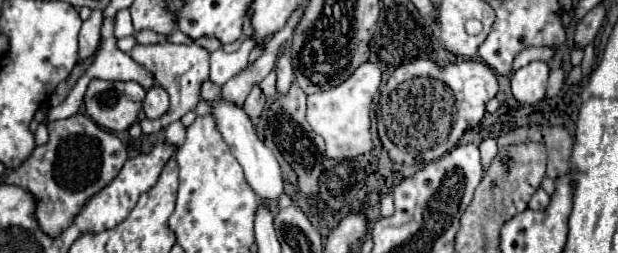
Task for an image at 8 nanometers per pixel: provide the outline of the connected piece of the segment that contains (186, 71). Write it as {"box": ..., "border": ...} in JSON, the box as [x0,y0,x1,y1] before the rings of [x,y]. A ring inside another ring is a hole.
{"box":[131,42,209,134],"border":[[[195,42],[191,44],[155,44],[155,46],[141,46],[137,44],[131,52],[131,58],[145,66],[145,64],[155,64],[155,68],[159,68],[159,84],[167,90],[169,98],[171,98],[171,106],[167,110],[167,114],[163,114],[157,120],[143,119],[141,128],[143,134],[153,134],[159,132],[163,128],[167,128],[173,120],[181,120],[181,116],[185,116],[189,110],[193,110],[199,104],[199,96],[195,96],[195,88],[199,88],[199,84],[209,78],[209,52],[201,46],[197,46]]]}

